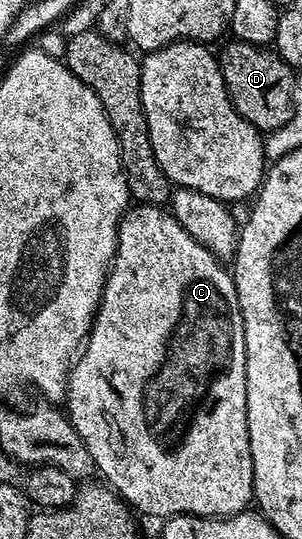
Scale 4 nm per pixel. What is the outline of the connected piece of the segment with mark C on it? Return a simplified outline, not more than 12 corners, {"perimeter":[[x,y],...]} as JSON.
{"perimeter":[[119,243],[65,413],[132,511],[252,501],[232,271]]}

